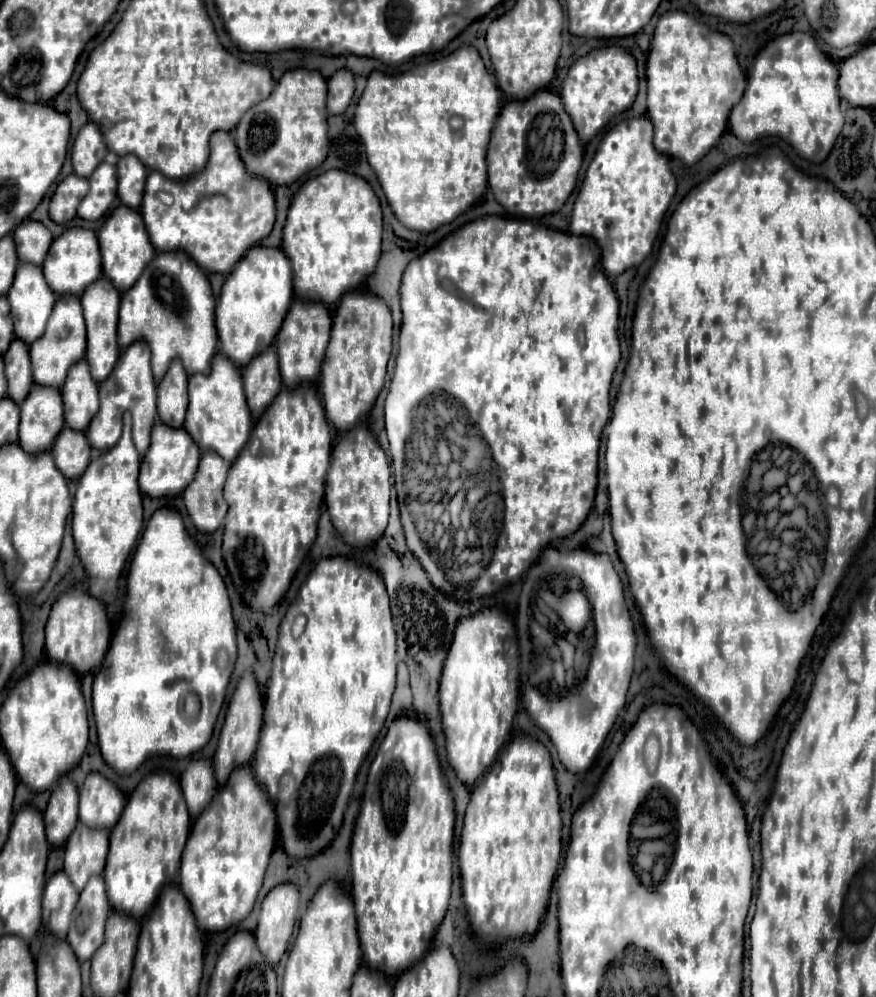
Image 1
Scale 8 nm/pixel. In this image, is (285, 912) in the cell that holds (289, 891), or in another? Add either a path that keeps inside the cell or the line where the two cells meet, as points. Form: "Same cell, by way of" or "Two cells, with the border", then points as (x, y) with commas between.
Same cell, by way of (287, 902)

